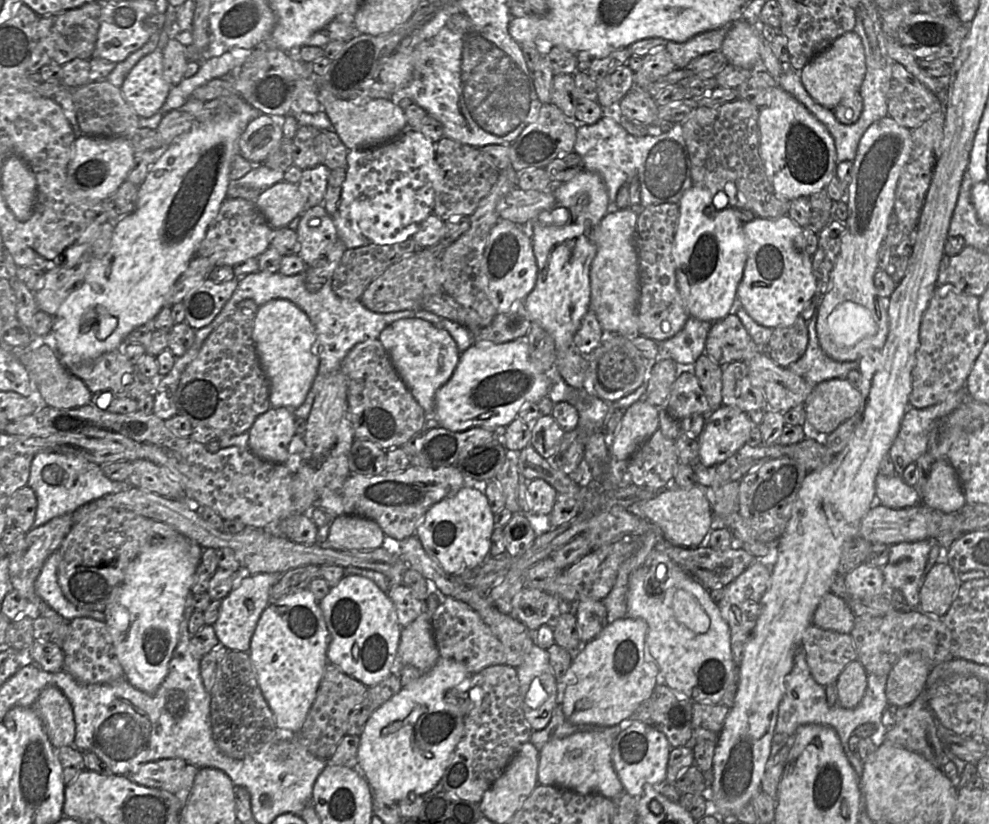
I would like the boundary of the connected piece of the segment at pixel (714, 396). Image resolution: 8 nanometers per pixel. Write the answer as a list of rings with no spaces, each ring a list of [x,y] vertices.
[[[703,353],[691,368],[712,410],[722,403],[722,367]]]

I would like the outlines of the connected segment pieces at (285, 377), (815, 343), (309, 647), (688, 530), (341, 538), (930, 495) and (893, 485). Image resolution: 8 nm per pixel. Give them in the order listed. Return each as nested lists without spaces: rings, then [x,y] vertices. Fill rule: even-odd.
[[[273,299],[258,307],[252,338],[269,383],[272,408],[295,409],[303,404],[319,368],[315,328],[307,314],[286,299]]]
[[[817,314],[807,322],[808,345],[805,353],[789,369],[810,385],[833,378],[846,378],[852,369],[858,369],[858,361],[839,362],[829,357],[820,347],[816,331]]]
[[[308,588],[270,602],[261,614],[248,653],[280,732],[295,734],[301,730],[328,664],[330,641],[319,602]]]
[[[698,484],[689,489],[670,485],[648,500],[633,503],[627,510],[639,517],[645,517],[658,526],[661,535],[671,544],[696,548],[705,543],[712,530],[712,511],[707,500],[706,488],[709,487],[702,487]]]
[[[340,515],[332,519],[327,540],[322,548],[368,551],[382,547],[385,539],[380,526],[371,519]]]
[[[947,459],[933,462],[923,489],[922,504],[945,514],[956,514],[965,506],[960,479]]]
[[[879,473],[875,479],[876,503],[891,509],[916,506],[920,496],[915,487],[907,485],[899,475],[892,477]]]

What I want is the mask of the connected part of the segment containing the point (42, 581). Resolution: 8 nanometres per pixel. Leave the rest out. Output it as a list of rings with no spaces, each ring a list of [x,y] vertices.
[[[58,551],[45,560],[35,581],[36,594],[67,621],[79,617],[90,617],[104,622],[103,612],[78,608],[64,596],[57,578],[59,561]]]

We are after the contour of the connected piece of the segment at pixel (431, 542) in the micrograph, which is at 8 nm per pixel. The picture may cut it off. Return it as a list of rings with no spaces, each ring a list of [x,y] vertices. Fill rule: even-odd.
[[[473,486],[462,487],[455,495],[431,506],[418,524],[415,535],[425,552],[448,573],[459,574],[482,564],[490,555],[494,514],[485,494]]]

